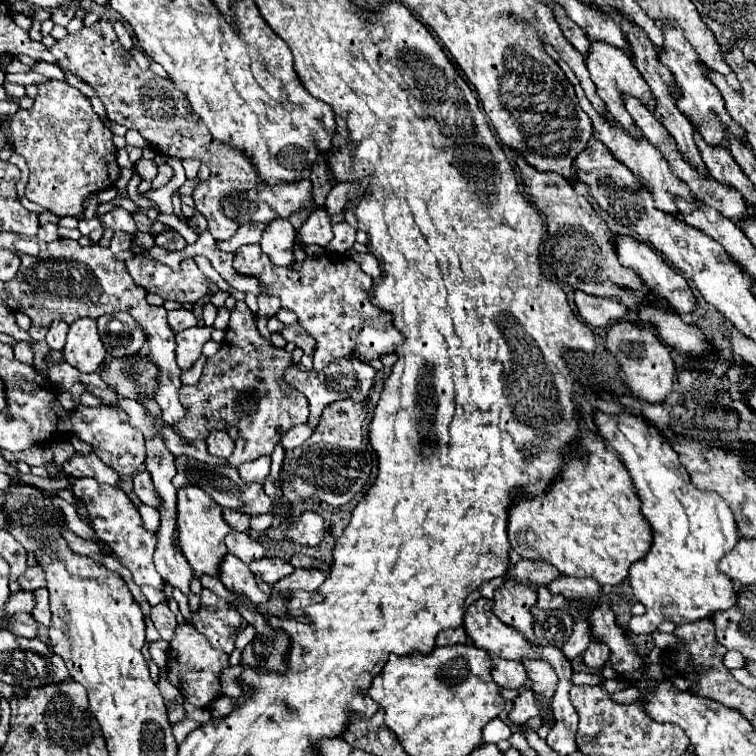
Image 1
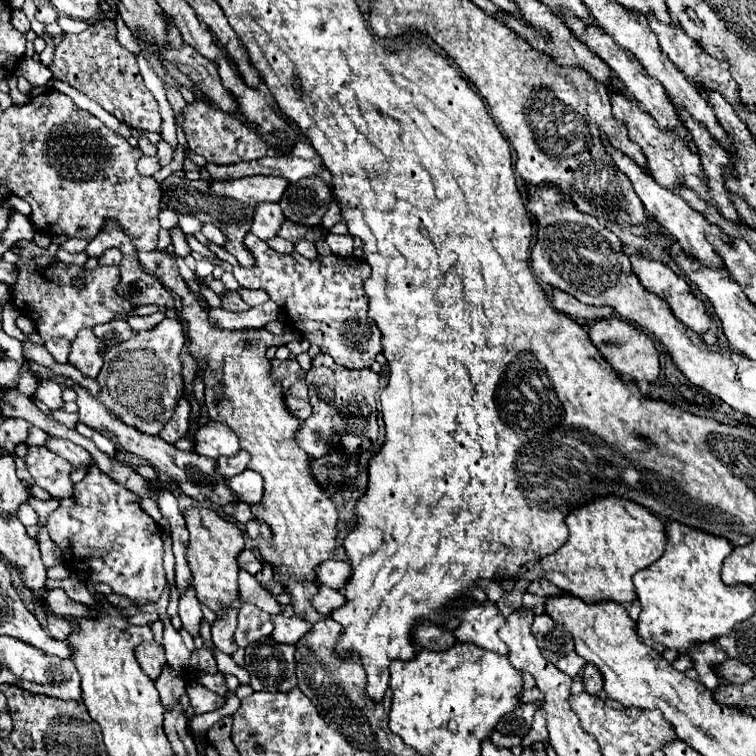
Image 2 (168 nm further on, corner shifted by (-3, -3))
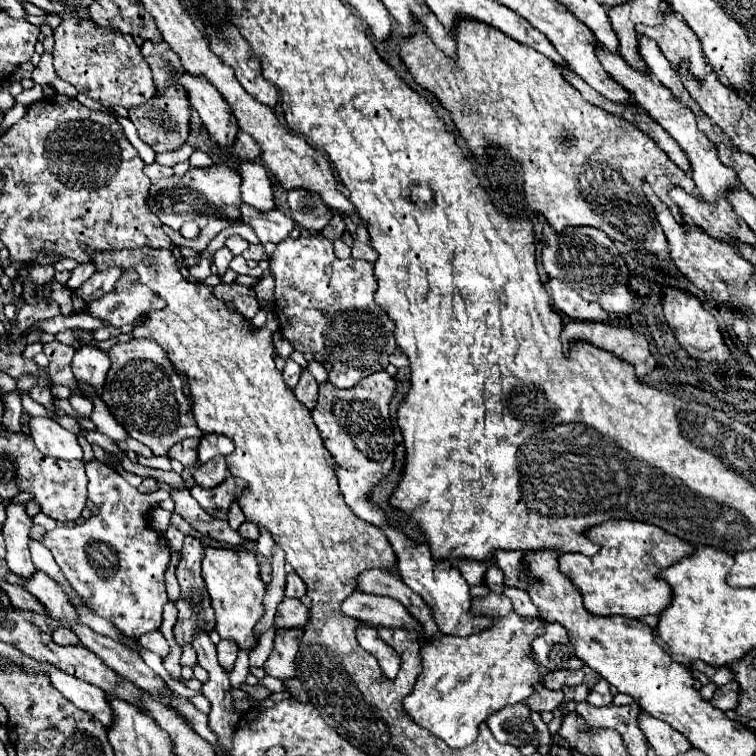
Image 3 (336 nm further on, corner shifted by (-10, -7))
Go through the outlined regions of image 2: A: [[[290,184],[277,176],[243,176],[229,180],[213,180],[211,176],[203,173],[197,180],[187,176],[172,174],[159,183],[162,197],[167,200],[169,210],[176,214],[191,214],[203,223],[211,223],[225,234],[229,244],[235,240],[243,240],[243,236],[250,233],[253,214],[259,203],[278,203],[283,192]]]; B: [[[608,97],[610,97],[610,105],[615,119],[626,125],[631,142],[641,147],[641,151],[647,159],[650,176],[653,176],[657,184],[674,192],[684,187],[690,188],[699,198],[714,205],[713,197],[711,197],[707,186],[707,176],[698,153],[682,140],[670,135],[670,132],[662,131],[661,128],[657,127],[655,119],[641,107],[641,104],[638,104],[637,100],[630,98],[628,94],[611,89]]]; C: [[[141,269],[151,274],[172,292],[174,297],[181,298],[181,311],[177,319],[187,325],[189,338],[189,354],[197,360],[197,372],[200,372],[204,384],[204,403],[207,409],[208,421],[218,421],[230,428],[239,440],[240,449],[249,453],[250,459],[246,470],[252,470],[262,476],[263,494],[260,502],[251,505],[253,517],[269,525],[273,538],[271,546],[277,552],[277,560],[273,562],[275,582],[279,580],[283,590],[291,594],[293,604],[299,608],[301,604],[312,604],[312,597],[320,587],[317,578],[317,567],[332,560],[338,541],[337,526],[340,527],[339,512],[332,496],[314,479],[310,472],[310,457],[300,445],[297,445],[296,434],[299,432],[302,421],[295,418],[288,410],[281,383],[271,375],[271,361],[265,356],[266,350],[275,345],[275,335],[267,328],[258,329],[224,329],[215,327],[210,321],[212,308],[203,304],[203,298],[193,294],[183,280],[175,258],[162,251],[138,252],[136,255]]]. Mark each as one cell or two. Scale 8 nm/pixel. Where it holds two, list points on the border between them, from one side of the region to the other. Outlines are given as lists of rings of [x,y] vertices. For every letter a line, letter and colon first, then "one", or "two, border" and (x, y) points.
A: one
B: one
C: one

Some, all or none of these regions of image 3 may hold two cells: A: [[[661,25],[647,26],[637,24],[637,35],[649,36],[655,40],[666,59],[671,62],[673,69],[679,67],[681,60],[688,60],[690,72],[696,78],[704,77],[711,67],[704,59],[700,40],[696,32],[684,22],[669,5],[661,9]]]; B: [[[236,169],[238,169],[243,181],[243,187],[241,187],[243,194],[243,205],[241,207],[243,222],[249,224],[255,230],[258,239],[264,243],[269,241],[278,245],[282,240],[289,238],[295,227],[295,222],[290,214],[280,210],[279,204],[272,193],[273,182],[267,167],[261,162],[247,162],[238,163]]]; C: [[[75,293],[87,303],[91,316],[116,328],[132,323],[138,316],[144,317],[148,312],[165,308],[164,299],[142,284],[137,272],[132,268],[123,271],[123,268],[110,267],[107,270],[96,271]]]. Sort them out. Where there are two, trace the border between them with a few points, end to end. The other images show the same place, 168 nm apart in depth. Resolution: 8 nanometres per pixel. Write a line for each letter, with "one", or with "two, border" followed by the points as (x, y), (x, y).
A: one
B: two, border (243, 203), (248, 203), (259, 211), (269, 211), (272, 208), (278, 208)
C: two, border (123, 271), (115, 282), (114, 288), (87, 303)

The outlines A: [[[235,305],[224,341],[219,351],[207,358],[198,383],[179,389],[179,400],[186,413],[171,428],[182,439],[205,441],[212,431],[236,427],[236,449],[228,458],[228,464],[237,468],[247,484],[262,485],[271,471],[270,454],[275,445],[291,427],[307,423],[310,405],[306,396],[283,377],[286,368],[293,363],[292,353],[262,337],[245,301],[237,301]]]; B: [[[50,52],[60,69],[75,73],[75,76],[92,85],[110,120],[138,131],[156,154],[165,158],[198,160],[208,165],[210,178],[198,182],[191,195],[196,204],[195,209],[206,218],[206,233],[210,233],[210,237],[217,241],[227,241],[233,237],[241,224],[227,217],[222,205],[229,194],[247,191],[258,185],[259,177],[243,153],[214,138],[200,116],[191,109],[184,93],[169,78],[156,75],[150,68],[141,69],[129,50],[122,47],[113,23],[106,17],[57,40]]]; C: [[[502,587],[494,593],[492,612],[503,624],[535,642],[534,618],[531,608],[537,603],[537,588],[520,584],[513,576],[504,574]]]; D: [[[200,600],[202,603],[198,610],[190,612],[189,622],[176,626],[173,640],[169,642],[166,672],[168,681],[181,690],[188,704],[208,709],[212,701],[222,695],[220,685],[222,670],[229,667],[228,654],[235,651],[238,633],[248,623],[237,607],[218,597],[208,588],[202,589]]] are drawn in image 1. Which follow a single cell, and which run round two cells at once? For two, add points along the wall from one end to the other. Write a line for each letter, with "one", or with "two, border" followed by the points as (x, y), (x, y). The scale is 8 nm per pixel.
A: two, border (269, 455), (260, 455), (254, 460), (243, 462), (237, 468)
B: one
C: one
D: two, border (188, 623), (214, 648), (222, 650), (227, 654)

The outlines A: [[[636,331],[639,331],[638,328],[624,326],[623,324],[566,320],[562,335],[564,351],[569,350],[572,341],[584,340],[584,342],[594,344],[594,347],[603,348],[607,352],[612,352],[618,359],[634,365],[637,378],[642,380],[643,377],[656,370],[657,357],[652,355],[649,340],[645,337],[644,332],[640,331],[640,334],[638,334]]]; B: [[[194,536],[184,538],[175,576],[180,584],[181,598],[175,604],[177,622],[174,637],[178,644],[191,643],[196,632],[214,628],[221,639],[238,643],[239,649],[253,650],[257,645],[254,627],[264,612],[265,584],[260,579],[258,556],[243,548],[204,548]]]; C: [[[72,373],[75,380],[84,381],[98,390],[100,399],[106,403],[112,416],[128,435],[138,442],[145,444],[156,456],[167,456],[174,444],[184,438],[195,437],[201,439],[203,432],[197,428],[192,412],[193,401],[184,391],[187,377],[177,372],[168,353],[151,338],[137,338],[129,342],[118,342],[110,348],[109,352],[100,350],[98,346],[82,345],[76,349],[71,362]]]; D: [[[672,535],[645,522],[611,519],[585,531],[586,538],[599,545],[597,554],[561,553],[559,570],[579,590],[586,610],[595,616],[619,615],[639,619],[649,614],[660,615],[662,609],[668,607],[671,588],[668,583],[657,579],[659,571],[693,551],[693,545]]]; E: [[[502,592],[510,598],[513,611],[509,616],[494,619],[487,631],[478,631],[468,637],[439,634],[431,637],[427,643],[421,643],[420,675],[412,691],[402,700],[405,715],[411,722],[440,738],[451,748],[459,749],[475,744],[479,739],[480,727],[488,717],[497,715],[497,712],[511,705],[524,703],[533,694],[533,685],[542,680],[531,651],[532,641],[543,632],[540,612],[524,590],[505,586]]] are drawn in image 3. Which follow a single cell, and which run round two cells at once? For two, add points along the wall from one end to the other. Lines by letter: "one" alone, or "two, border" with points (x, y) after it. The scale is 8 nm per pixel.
A: one
B: two, border (205, 548), (200, 563), (201, 578), (213, 609), (215, 627)
C: two, border (107, 352), (110, 365), (102, 387), (98, 390)
D: one
E: two, border (512, 611), (523, 617), (539, 618)

